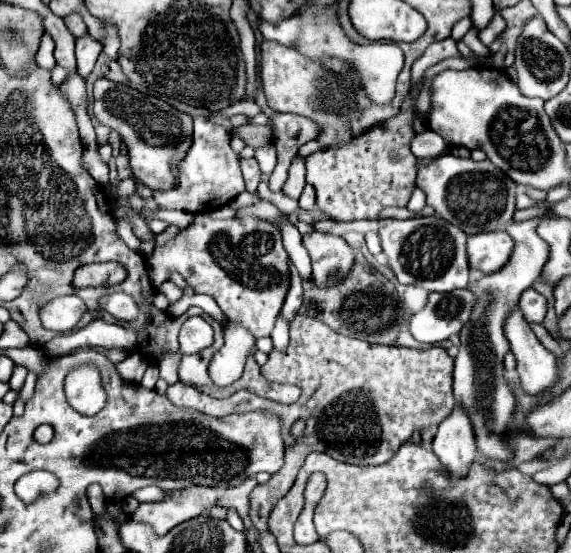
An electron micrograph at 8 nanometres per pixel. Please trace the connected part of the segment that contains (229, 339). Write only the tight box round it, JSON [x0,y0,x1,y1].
[210,322,256,386]

